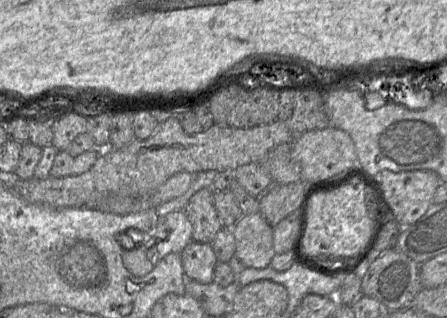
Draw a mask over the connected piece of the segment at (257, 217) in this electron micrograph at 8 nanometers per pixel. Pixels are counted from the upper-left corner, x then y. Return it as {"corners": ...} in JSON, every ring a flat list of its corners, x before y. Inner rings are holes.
{"corners":[[261,213,242,215,231,229,235,238,235,257,248,268,270,266,276,254,273,247,273,226]]}

